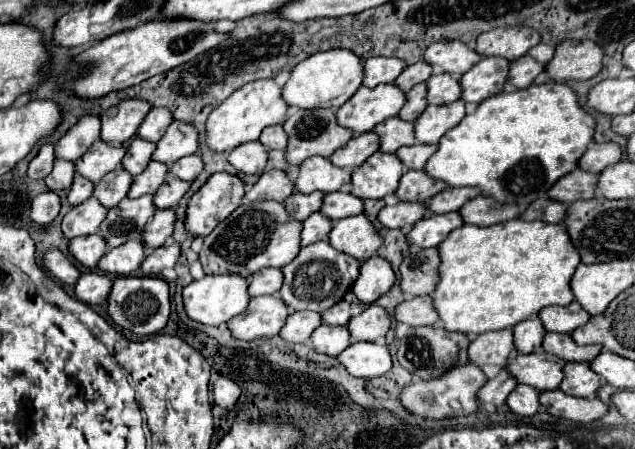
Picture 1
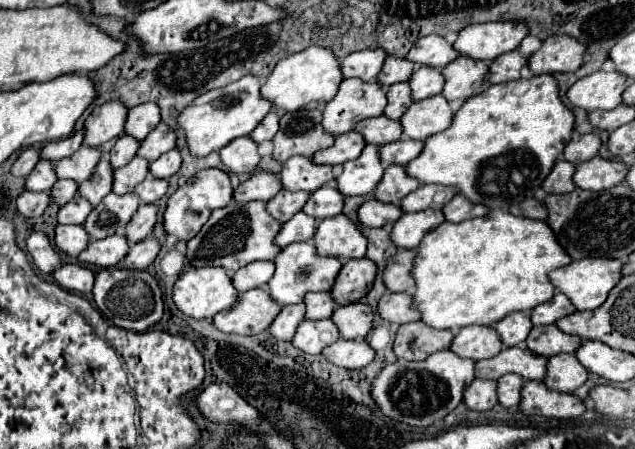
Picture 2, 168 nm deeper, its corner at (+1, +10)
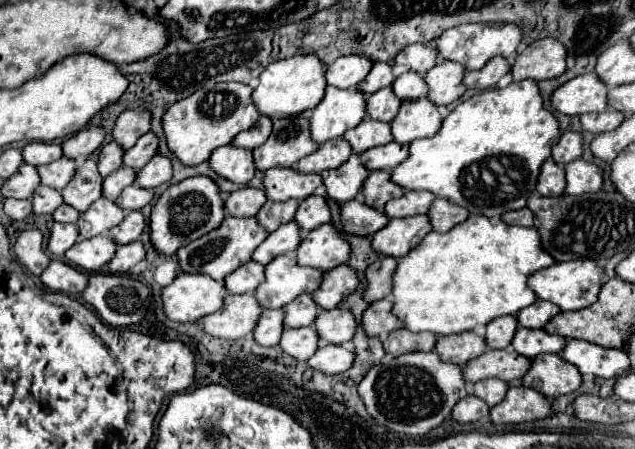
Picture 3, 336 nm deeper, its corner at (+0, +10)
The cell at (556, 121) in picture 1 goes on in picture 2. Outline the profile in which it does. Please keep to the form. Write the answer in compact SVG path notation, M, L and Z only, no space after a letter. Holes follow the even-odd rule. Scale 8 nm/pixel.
M551 75L491 85L485 93L473 95L461 105L449 129L425 139L423 151L405 165L405 171L421 185L439 183L457 187L459 193L465 195L471 203L481 203L489 209L507 209L511 203L519 203L537 195L543 179L549 175L551 167L561 157L565 143L571 139L573 125L575 117L561 103L559 87Z

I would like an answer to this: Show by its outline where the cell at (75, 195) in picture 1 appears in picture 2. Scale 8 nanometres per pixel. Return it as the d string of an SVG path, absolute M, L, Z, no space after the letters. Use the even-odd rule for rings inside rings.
M59 179L59 181L51 187L51 191L49 191L51 201L55 201L57 205L65 205L65 203L71 201L75 195L77 195L77 183L71 181L71 179Z

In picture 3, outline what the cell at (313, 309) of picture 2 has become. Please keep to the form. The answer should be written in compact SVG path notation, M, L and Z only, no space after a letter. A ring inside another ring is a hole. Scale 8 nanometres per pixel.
M300 295L296 297L296 301L292 301L292 305L284 307L284 315L286 315L286 327L306 327L306 325L314 325L320 309L316 309L318 305L314 303L312 295Z

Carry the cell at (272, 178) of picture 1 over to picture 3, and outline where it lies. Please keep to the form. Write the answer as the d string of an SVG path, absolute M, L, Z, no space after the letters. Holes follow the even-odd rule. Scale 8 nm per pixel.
M246 185L246 187L230 193L230 197L226 201L226 211L230 215L240 215L240 217L256 215L266 199L268 197L266 197L264 189L256 189L256 187Z

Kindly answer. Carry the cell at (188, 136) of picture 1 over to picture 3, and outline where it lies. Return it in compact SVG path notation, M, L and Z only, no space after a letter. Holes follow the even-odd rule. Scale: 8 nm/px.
M150 131L142 135L132 149L124 153L124 165L140 171L158 153L158 137Z

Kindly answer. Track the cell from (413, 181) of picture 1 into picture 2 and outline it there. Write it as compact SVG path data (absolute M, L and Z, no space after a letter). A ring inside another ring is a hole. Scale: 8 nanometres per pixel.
M391 165L385 169L381 181L375 187L375 199L381 203L399 203L403 197L413 193L419 187L419 181L411 179L403 167Z

